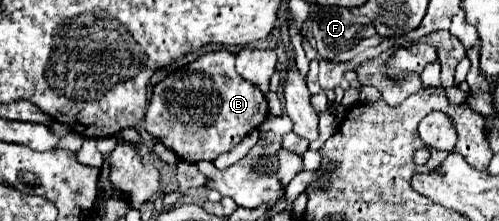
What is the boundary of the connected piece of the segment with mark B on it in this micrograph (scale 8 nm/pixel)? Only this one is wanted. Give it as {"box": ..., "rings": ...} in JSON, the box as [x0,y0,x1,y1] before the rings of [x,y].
{"box":[145,50,269,162],"rings":[[[219,50],[199,56],[195,62],[191,62],[189,66],[185,66],[175,74],[169,74],[163,82],[155,86],[153,98],[145,114],[145,128],[157,142],[165,144],[181,160],[201,162],[201,160],[215,160],[219,154],[235,148],[241,142],[241,138],[245,138],[251,130],[259,128],[265,122],[267,114],[269,108],[261,90],[237,74],[235,56],[231,52]]]}

